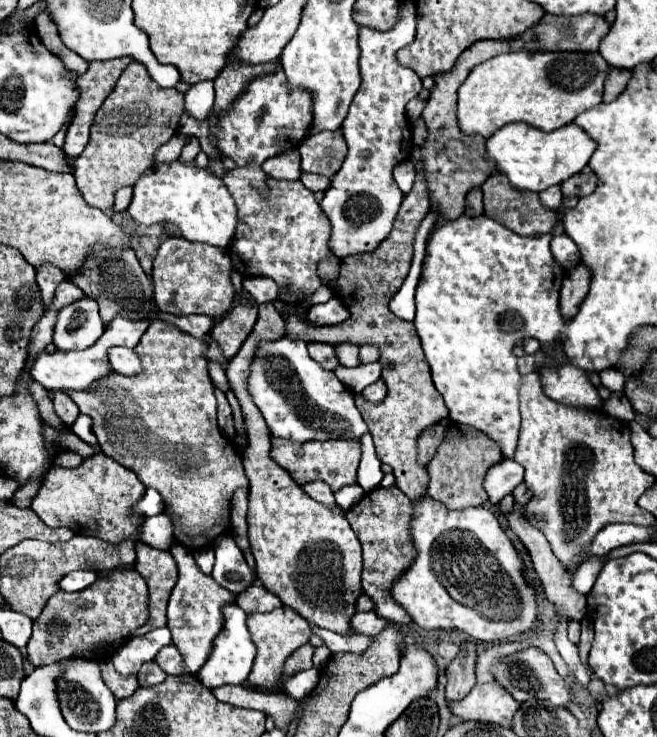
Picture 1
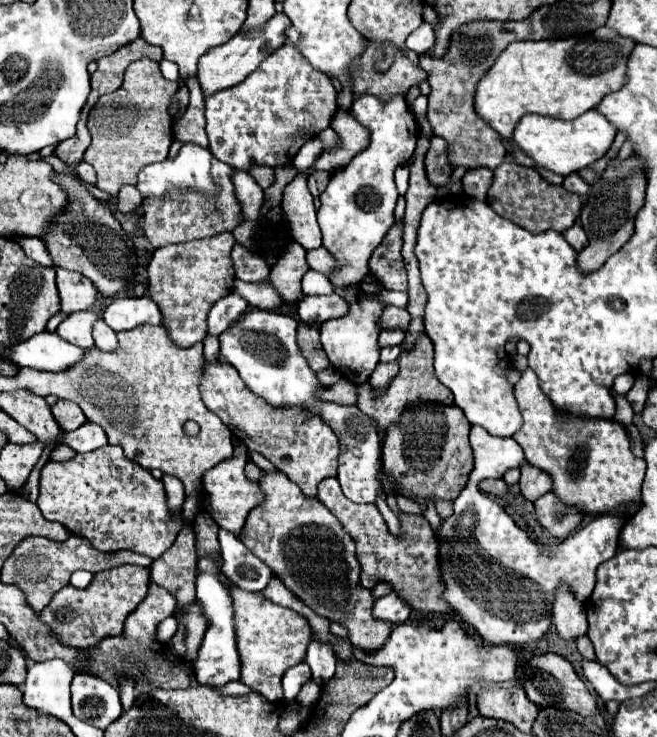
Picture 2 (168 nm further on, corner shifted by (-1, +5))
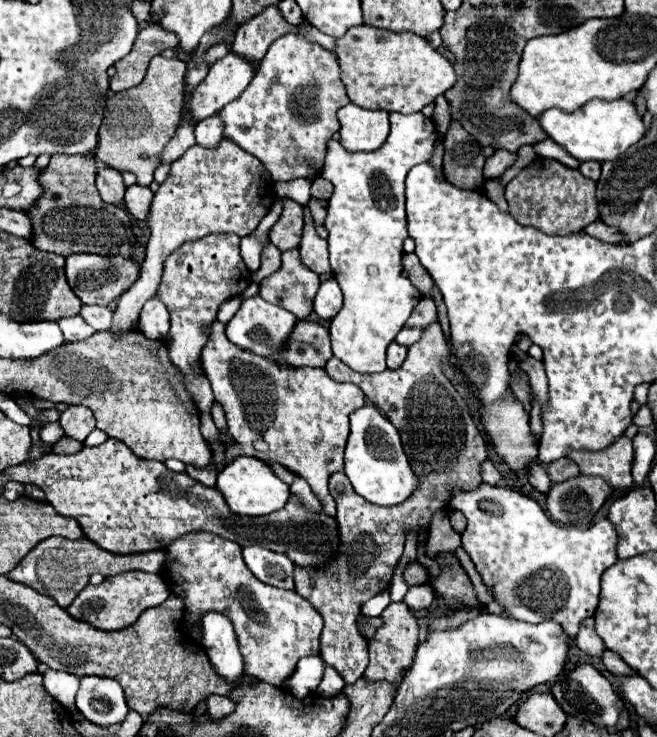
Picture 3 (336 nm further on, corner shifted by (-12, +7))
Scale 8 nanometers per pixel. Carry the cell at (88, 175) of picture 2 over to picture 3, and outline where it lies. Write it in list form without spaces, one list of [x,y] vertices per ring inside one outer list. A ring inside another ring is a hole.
[[[104,167],[98,171],[98,177],[96,177],[96,187],[102,195],[102,199],[106,203],[122,203],[124,199],[124,193],[126,193],[126,185],[124,185],[124,179],[122,179],[122,173],[120,171],[110,171],[110,167]]]

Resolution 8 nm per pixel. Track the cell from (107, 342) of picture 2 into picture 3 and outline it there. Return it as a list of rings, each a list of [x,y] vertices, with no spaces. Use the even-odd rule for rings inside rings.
[[[82,305],[80,317],[96,331],[110,331],[112,327],[112,311],[102,305]]]

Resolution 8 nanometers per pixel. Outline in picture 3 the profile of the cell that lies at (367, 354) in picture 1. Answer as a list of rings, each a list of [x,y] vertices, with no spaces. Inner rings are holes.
[[[422,297],[416,309],[412,311],[410,319],[406,321],[406,327],[428,327],[436,319],[438,319],[438,311],[432,297]]]

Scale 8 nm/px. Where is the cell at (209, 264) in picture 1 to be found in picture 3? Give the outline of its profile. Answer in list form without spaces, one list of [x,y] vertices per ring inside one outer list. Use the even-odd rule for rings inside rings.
[[[234,233],[224,235],[206,235],[198,241],[188,241],[182,247],[178,247],[168,259],[164,261],[164,273],[162,283],[158,289],[158,297],[164,301],[164,305],[170,311],[172,327],[168,333],[168,353],[176,367],[188,375],[188,391],[192,391],[192,397],[196,399],[198,411],[202,415],[202,435],[212,441],[218,437],[218,429],[210,417],[210,407],[214,403],[214,395],[210,389],[210,381],[204,375],[192,375],[192,367],[200,363],[200,351],[206,345],[208,337],[202,331],[202,327],[208,327],[218,313],[218,307],[222,301],[230,297],[238,297],[244,293],[244,289],[252,283],[252,273],[244,265],[240,257],[240,237]]]

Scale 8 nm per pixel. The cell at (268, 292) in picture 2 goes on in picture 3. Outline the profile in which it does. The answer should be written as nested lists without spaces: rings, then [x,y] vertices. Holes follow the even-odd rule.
[[[298,249],[284,251],[280,271],[260,283],[260,295],[274,305],[284,307],[296,319],[306,319],[312,313],[314,295],[320,287],[320,277],[314,275],[298,259]]]

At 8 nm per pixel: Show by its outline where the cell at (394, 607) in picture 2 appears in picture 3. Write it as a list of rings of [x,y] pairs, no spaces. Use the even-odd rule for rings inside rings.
[[[428,583],[418,585],[418,587],[410,587],[406,597],[404,597],[404,603],[410,609],[426,609],[432,601],[434,601],[434,591],[432,591],[432,587]]]

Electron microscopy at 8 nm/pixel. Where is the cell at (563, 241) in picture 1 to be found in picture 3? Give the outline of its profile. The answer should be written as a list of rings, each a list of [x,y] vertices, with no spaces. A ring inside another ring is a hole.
[[[594,221],[592,225],[588,225],[584,229],[588,235],[600,239],[600,241],[606,241],[606,243],[622,243],[624,241],[624,235],[620,235],[620,231],[616,227],[608,227],[606,223],[602,221]]]

